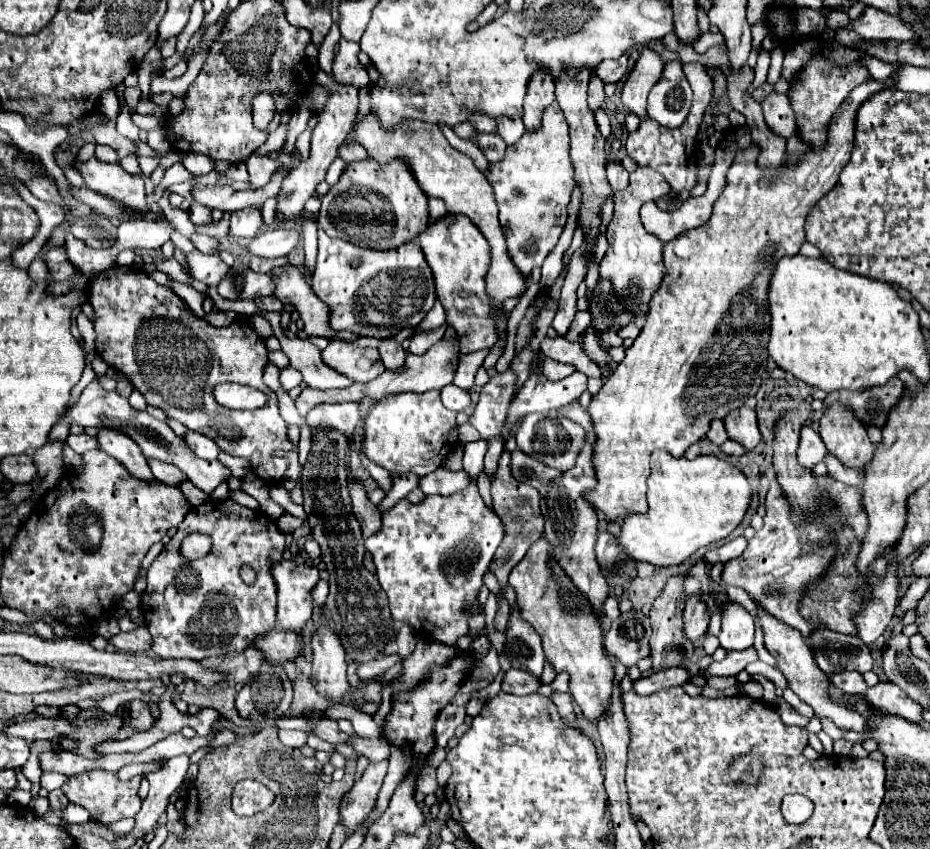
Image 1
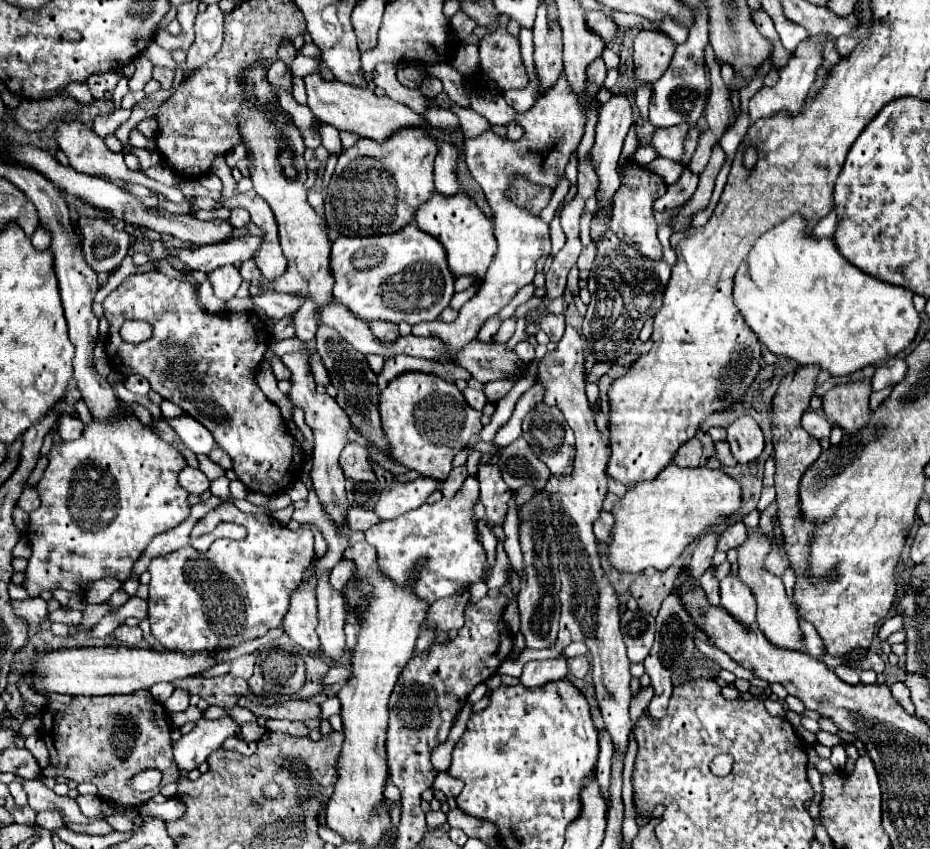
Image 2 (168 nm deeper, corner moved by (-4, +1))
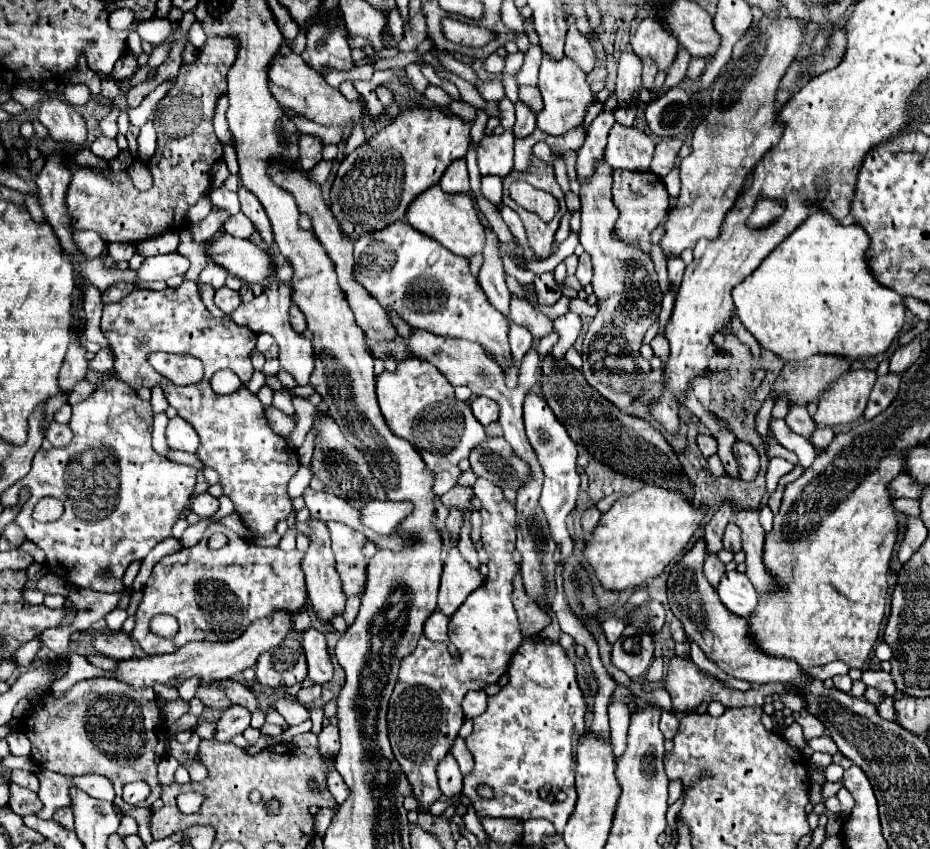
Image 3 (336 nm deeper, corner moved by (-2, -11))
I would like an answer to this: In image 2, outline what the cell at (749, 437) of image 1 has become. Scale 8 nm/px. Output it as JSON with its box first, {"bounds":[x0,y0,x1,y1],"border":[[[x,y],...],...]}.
{"bounds":[727,416,763,464],"border":[[[749,416],[737,418],[727,428],[727,442],[739,464],[753,462],[763,452],[763,432],[759,424]]]}

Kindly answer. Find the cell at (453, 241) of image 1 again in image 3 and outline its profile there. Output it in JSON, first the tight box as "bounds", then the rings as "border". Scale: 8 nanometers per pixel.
{"bounds":[405,184,485,258],"border":[[[435,184],[433,188],[427,188],[425,192],[421,192],[421,196],[417,196],[413,200],[413,204],[409,204],[405,218],[413,228],[435,238],[447,250],[451,250],[459,256],[471,258],[473,254],[479,254],[483,250],[485,228],[477,216],[475,204],[469,194],[447,194],[441,190],[439,184]]]}

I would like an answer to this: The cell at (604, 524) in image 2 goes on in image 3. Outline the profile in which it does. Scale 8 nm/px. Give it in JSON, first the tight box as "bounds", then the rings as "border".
{"bounds":[581,506,601,534],"border":[[[593,506],[593,508],[587,508],[585,512],[583,512],[583,516],[581,516],[581,526],[583,526],[583,530],[589,534],[589,532],[593,532],[593,528],[597,526],[597,522],[599,522],[599,518],[601,518],[601,512]]]}

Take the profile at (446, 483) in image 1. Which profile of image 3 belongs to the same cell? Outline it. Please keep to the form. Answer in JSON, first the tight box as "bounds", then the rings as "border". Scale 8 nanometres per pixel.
{"bounds":[361,500,411,534],"border":[[[373,500],[365,508],[361,508],[361,522],[377,534],[393,534],[409,512],[411,506],[407,502]]]}

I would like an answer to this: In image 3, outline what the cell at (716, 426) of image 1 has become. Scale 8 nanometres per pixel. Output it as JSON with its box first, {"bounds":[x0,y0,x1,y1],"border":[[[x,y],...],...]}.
{"bounds":[697,434,717,458],"border":[[[699,434],[697,436],[697,444],[699,444],[699,448],[701,448],[701,452],[703,452],[705,458],[717,452],[717,444],[715,444],[713,436],[709,436],[709,434]]]}

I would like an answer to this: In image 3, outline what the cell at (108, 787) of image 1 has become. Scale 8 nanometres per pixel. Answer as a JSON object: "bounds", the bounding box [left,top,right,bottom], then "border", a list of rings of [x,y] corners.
{"bounds":[19,678,167,812],"border":[[[115,678],[83,680],[67,690],[63,698],[55,698],[51,692],[39,696],[19,726],[33,744],[31,758],[39,768],[65,776],[107,776],[115,790],[115,806],[123,812],[133,808],[121,798],[127,782],[141,778],[159,790],[157,762],[165,756],[167,732],[153,688],[135,690]]]}

